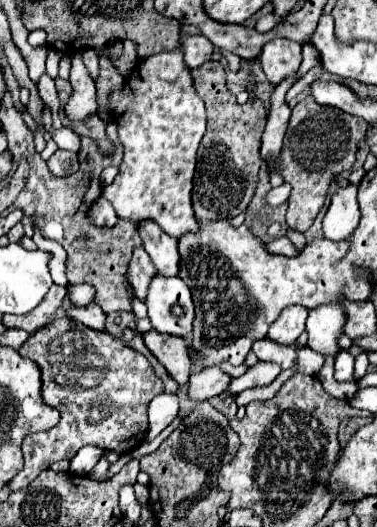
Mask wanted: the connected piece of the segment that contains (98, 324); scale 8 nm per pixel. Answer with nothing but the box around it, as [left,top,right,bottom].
[66,302,106,330]

